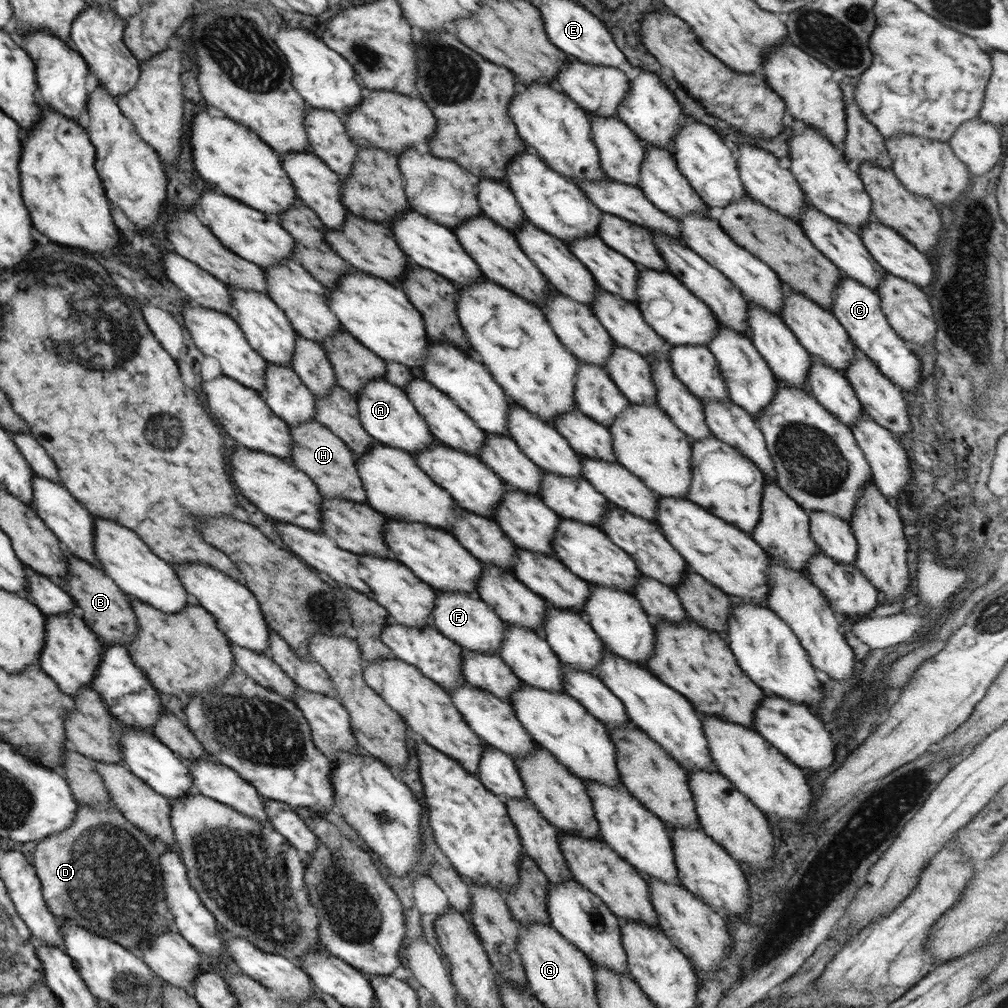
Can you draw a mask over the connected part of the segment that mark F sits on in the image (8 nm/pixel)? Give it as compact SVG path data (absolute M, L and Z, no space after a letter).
M435 590L436 600L431 612L433 626L443 636L450 638L455 644L467 651L498 655L499 648L504 642L505 622L478 596L470 596L456 591Z

